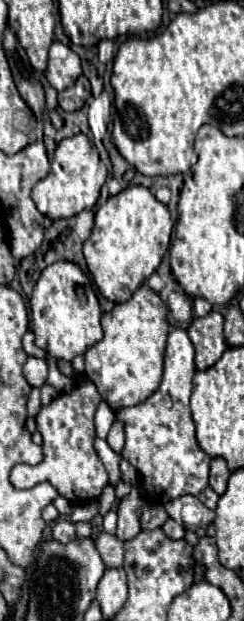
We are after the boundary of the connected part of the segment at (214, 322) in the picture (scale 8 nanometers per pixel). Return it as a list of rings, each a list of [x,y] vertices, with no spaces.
[[[211,311],[201,319],[193,319],[187,333],[195,347],[195,365],[199,371],[215,365],[215,361],[227,349],[223,339],[223,315],[219,311]]]

